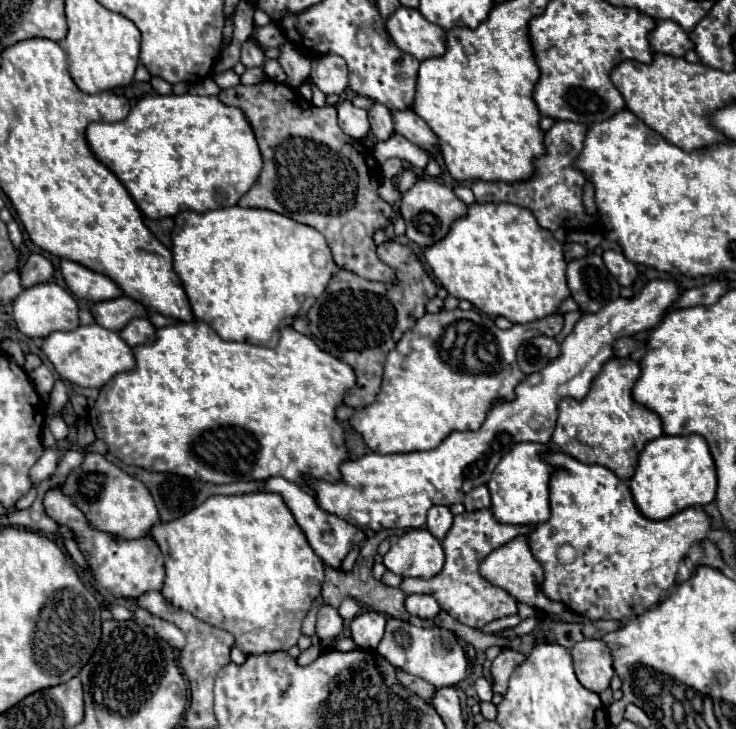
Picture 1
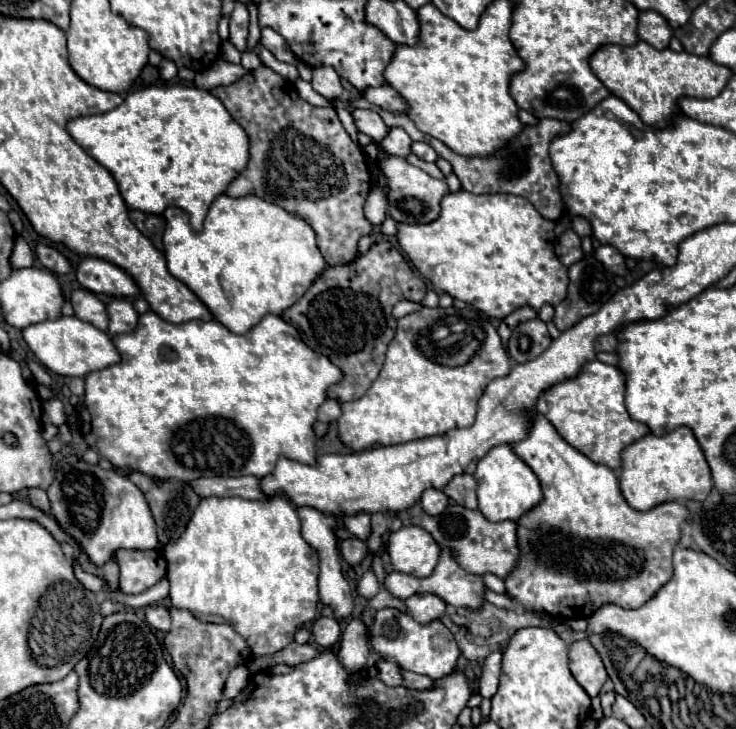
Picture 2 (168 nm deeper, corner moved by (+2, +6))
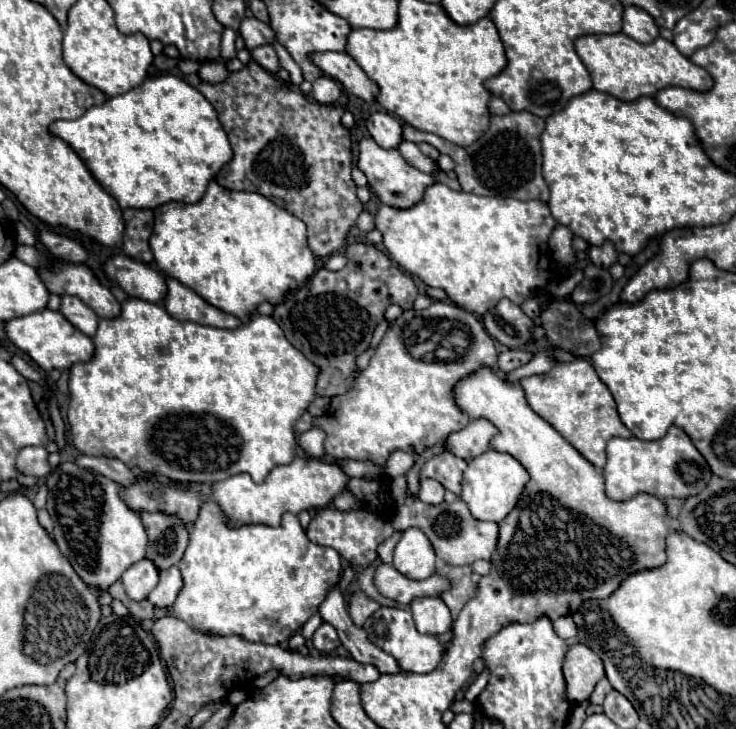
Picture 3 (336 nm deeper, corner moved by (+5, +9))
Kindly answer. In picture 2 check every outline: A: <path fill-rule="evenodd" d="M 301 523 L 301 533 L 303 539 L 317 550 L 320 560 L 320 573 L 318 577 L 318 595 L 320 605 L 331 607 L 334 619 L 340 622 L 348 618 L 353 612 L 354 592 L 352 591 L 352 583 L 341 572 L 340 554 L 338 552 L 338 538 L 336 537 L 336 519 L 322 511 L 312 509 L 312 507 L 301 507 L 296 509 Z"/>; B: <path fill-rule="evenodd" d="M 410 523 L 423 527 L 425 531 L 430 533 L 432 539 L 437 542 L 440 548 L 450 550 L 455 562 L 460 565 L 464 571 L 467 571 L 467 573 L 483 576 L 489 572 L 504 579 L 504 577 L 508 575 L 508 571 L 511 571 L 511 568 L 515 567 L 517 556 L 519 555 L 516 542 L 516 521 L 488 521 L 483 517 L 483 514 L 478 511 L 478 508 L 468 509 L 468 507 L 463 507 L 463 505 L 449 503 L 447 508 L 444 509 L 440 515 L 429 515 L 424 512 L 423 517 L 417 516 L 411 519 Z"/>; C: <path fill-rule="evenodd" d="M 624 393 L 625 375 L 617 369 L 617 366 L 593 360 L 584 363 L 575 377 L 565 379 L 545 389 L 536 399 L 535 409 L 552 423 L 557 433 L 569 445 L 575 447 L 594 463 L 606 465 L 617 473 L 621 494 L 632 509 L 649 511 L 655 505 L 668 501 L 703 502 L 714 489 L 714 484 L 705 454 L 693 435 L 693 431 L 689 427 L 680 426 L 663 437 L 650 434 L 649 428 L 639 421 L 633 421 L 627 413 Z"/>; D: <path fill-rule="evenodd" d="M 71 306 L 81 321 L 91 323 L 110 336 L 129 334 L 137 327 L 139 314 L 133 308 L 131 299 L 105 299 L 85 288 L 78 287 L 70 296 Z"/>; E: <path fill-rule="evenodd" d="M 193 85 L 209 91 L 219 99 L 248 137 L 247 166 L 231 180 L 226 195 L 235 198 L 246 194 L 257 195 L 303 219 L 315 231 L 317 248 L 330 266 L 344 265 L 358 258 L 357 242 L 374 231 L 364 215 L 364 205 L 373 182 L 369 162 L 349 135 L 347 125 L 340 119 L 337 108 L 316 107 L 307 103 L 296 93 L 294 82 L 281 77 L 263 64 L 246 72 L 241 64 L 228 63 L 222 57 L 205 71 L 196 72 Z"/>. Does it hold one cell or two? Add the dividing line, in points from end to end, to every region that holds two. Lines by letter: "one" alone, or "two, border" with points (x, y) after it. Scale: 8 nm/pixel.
A: one
B: one
C: two, border (649, 434), (633, 440), (619, 453), (620, 467), (617, 473)
D: two, border (106, 301), (105, 310), (108, 317), (108, 331)
E: two, border (245, 71), (238, 79), (229, 84), (215, 86), (210, 92)

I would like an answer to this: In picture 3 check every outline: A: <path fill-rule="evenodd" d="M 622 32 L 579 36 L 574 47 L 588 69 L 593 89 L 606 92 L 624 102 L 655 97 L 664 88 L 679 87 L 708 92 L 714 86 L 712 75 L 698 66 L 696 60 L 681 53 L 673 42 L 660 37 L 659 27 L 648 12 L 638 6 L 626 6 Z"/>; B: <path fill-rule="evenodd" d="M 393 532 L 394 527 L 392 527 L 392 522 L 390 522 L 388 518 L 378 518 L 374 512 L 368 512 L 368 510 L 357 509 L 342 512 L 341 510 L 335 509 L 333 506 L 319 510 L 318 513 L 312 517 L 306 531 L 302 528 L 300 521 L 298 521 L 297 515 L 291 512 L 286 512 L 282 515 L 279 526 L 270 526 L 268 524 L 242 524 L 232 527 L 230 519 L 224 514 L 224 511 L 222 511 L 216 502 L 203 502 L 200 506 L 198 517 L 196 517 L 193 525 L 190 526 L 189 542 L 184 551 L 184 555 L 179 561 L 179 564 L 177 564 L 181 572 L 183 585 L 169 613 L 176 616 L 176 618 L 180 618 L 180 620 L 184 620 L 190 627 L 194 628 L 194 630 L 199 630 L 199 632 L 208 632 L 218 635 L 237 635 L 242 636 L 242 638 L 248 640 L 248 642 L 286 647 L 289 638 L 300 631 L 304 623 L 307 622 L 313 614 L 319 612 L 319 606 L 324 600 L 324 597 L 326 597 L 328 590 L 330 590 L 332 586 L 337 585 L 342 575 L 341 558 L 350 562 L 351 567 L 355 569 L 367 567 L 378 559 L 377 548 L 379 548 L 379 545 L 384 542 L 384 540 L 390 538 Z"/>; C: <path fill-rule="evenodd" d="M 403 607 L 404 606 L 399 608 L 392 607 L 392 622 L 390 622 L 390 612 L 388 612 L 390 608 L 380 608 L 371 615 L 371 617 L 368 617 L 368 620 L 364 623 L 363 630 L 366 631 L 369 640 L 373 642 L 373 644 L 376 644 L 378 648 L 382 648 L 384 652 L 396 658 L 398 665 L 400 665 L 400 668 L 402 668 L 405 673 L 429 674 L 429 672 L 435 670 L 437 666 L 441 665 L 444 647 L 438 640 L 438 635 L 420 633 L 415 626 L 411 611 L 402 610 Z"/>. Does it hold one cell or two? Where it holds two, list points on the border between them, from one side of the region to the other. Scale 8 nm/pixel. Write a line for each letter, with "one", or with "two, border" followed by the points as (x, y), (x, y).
A: two, border (621, 32), (641, 43), (650, 43), (656, 37), (659, 37)
B: two, border (306, 531), (305, 534), (311, 541), (331, 547), (341, 557)
C: one

